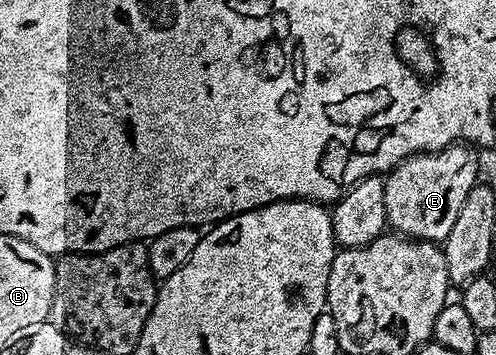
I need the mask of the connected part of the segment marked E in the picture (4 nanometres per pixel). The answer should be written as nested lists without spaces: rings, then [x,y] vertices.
[[[456,142],[436,152],[418,152],[386,173],[383,185],[387,223],[400,236],[441,242],[449,238],[449,229],[465,197],[479,179],[478,151],[466,143]]]

